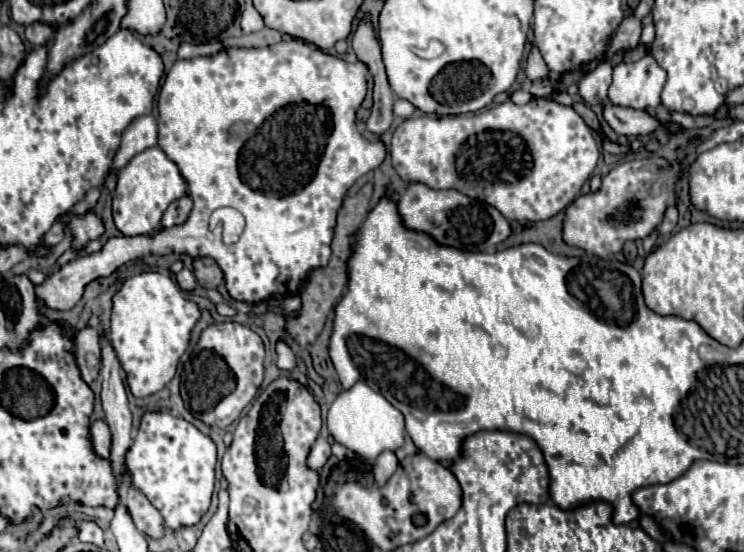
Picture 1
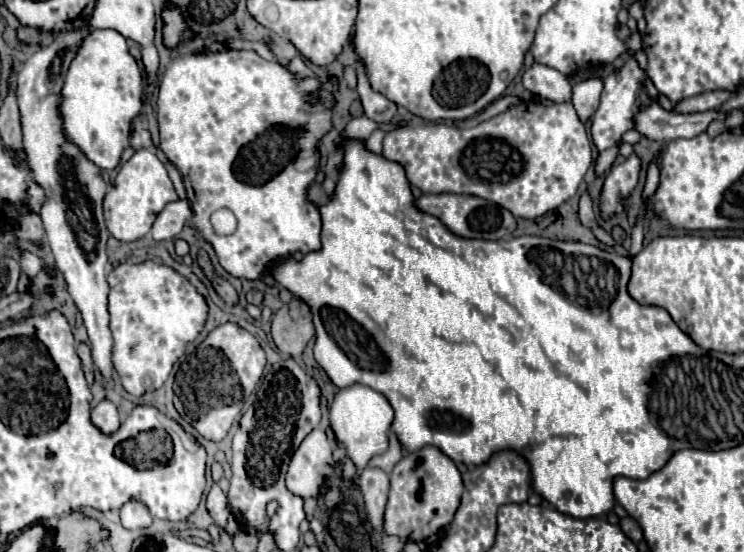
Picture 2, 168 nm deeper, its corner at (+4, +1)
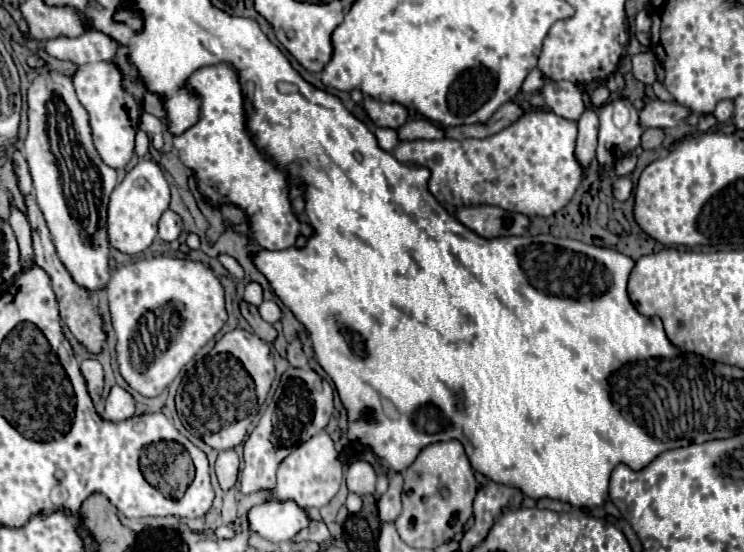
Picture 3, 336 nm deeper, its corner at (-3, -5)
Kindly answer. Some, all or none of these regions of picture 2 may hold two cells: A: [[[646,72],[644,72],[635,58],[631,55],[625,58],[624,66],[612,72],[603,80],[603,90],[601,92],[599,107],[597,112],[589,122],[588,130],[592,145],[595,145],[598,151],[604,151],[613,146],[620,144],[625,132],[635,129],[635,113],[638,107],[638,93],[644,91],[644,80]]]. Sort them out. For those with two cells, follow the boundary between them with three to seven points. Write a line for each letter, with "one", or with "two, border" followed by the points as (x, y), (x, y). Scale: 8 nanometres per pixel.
A: one

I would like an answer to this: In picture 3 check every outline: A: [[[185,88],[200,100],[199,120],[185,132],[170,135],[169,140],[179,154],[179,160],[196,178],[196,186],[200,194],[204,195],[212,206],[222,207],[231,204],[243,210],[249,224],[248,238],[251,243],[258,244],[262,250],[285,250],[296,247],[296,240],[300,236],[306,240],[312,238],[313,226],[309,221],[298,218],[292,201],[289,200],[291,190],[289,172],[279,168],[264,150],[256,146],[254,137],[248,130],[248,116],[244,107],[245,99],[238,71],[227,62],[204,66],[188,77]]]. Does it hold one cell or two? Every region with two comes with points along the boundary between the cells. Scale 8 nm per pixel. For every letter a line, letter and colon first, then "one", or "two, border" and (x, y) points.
A: one

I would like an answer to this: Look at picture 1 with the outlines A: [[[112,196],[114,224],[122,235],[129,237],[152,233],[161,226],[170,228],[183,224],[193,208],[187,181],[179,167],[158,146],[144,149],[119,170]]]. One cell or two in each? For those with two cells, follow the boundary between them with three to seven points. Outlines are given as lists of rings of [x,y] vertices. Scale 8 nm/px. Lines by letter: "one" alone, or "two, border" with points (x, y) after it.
A: two, border (187, 194), (177, 198), (164, 211), (160, 221), (161, 225)

